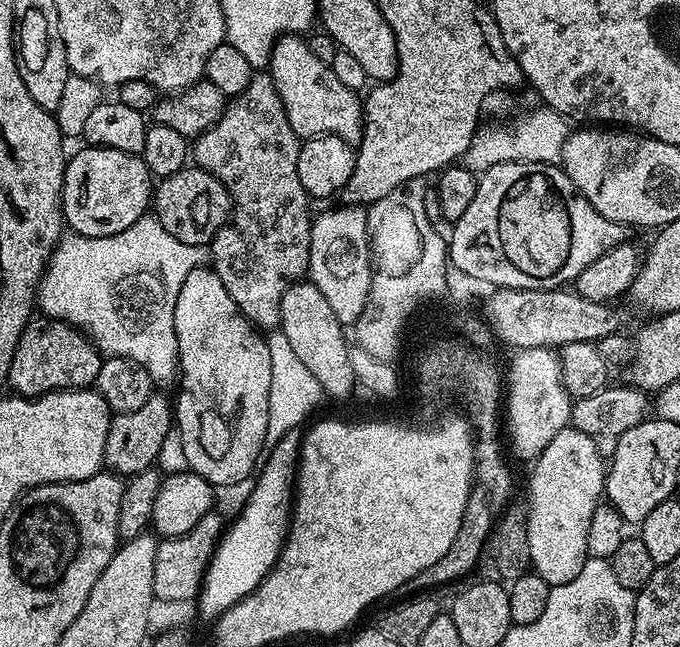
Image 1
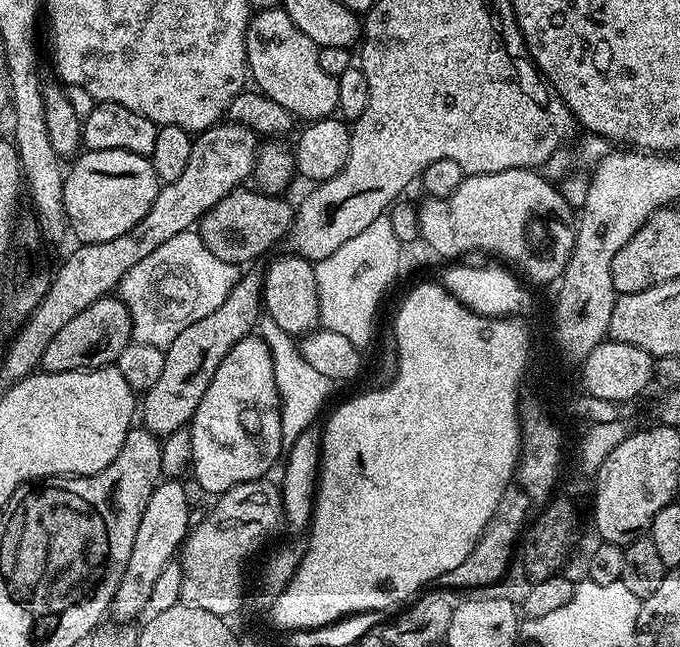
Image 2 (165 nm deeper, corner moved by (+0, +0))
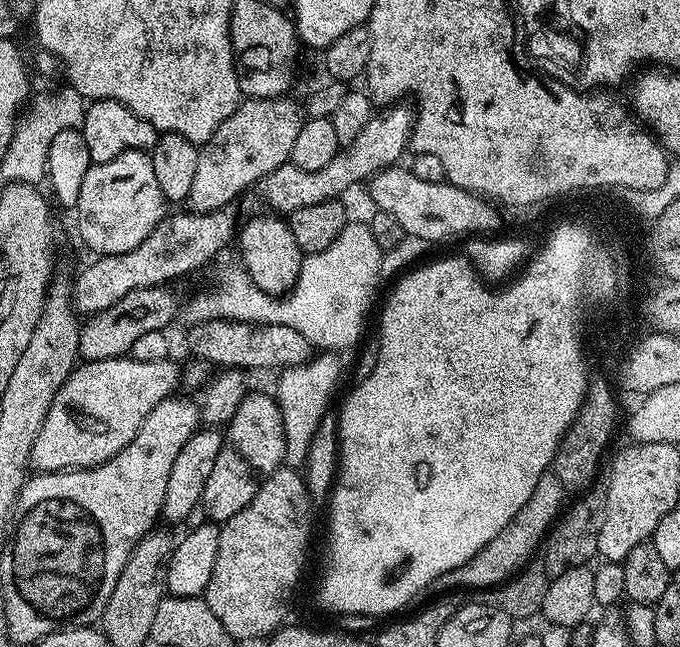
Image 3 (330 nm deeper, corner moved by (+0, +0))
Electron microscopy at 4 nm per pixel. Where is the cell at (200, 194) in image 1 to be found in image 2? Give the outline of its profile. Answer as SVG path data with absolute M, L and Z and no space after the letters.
M235 188L198 221L198 231L206 250L210 250L214 258L222 258L222 262L237 266L248 266L244 264L266 255L279 240L281 243L292 229L296 217L296 208L290 201L280 200L284 198L276 194L265 194L249 188Z

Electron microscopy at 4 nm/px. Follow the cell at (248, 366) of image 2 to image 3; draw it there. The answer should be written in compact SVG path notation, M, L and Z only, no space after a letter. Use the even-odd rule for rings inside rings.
M249 391L238 406L237 413L226 425L224 445L214 462L214 470L210 470L210 478L206 478L202 508L203 511L208 511L207 519L223 522L234 518L238 510L242 510L256 497L258 481L282 467L285 450L282 414L275 395ZM252 468L256 468L256 472Z

